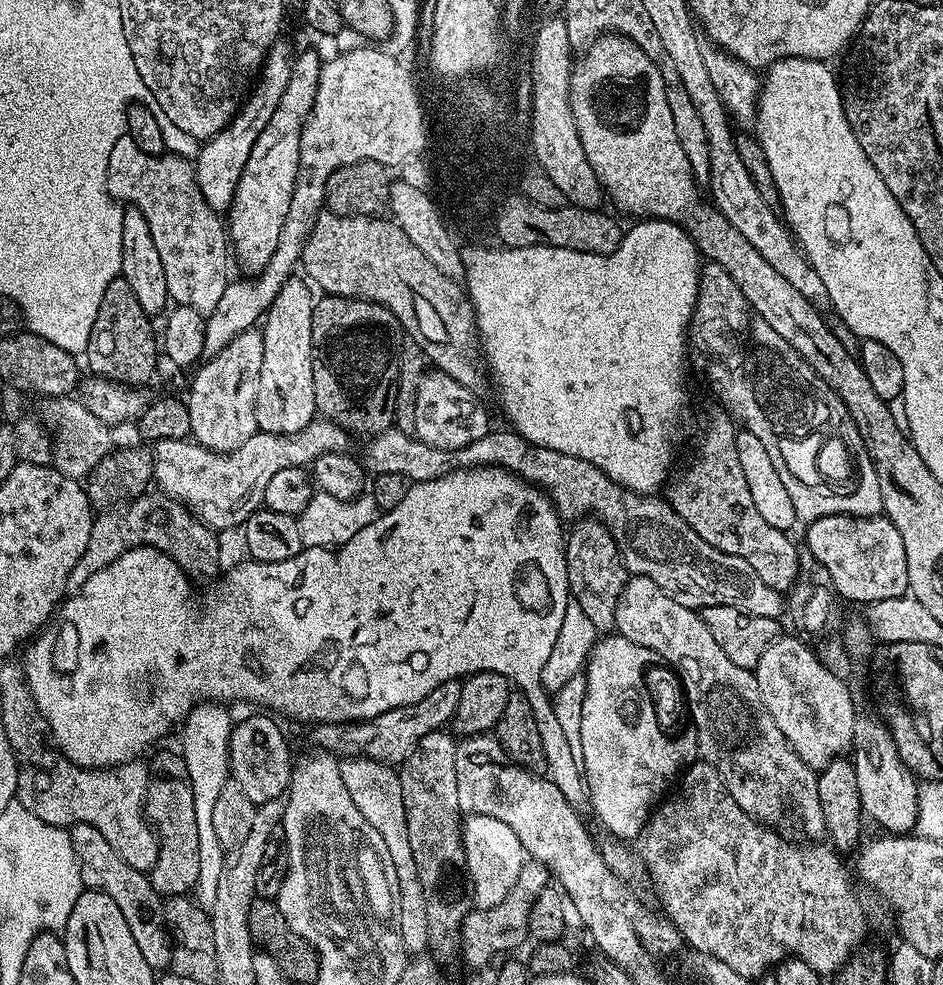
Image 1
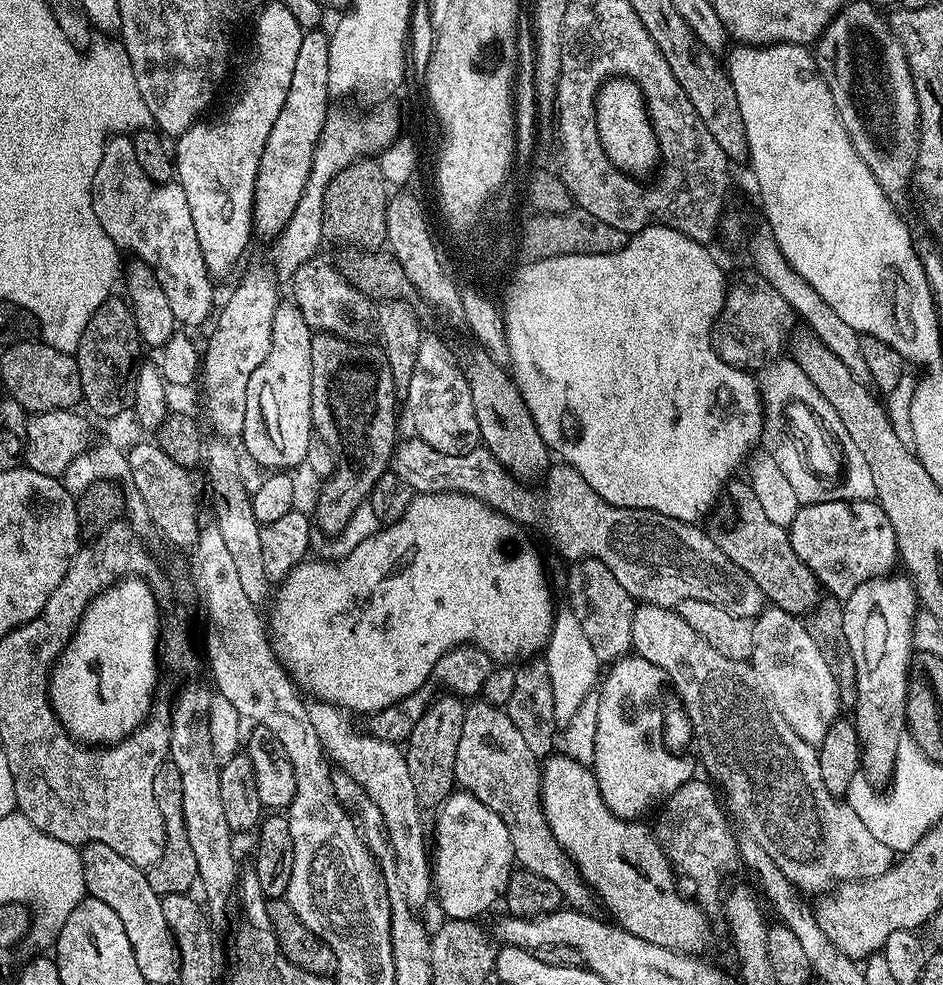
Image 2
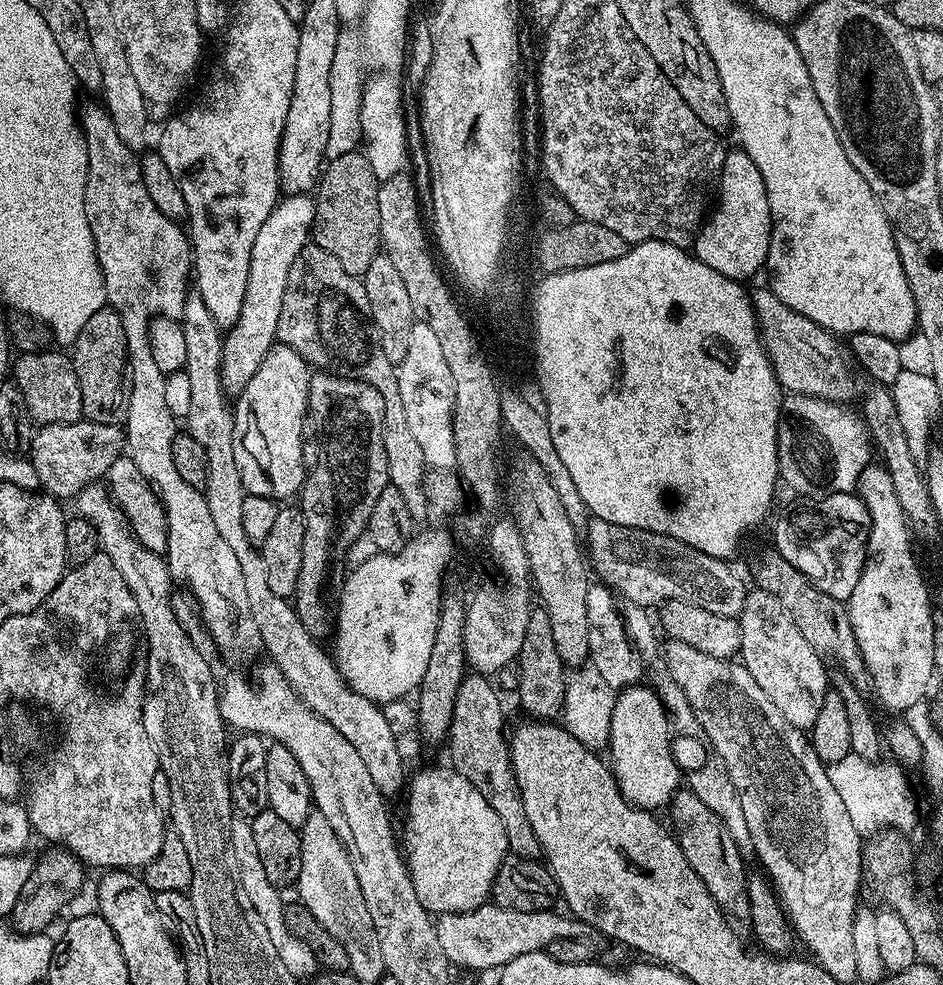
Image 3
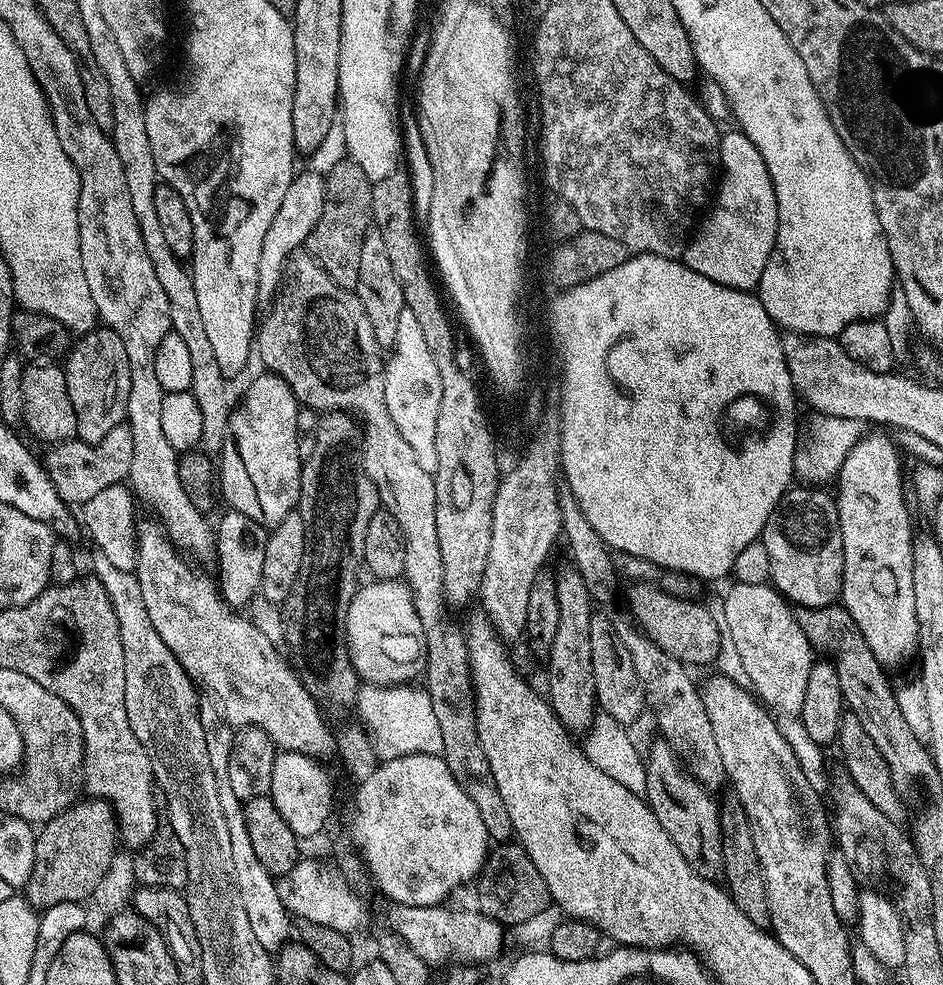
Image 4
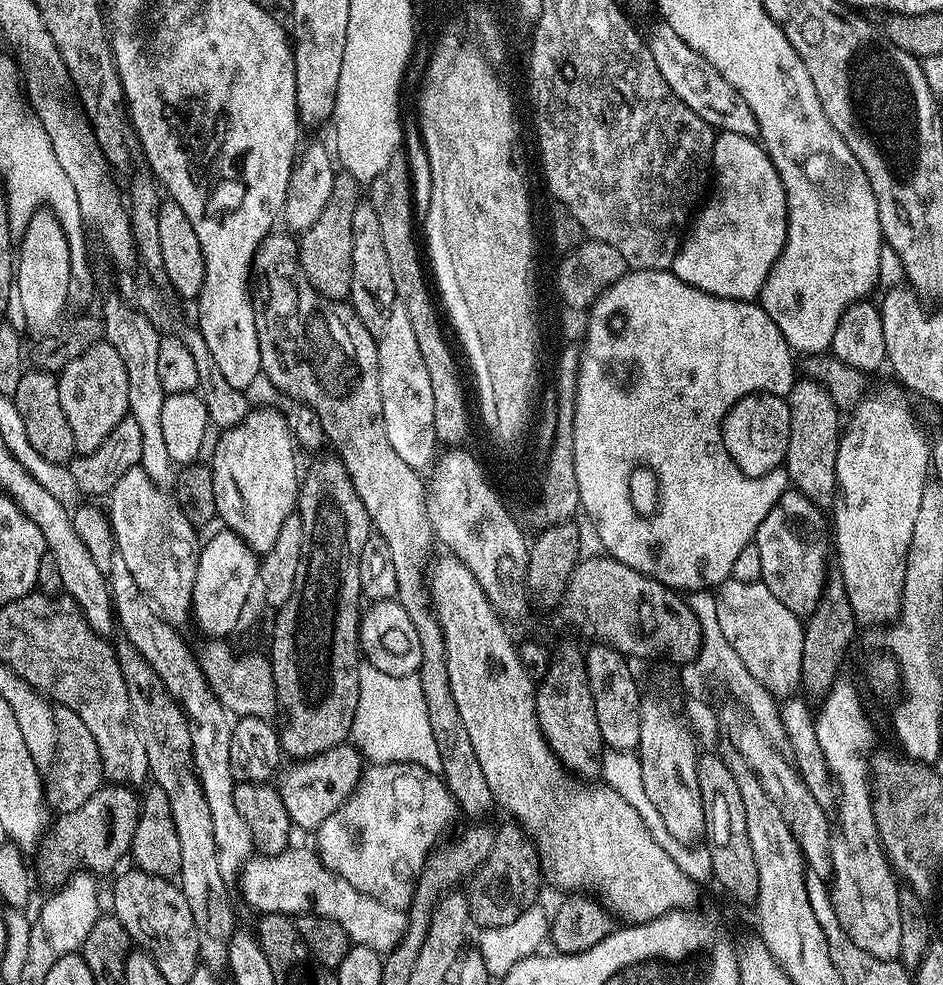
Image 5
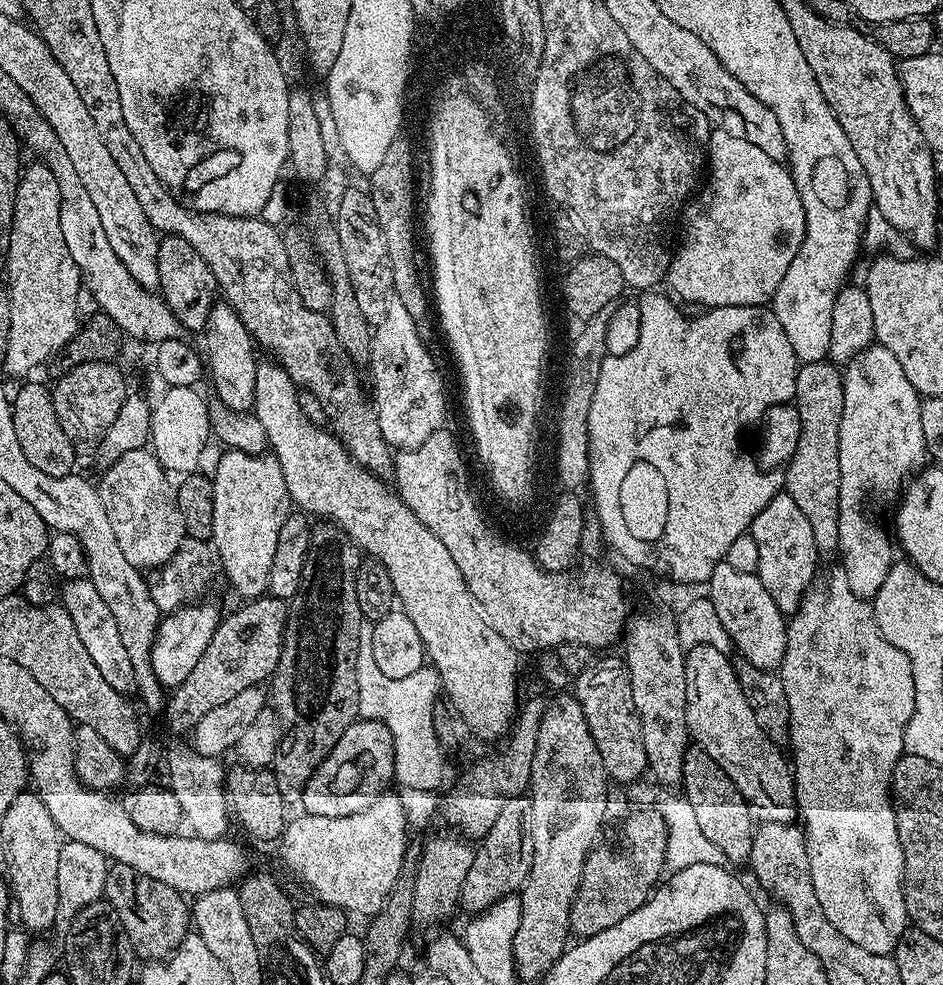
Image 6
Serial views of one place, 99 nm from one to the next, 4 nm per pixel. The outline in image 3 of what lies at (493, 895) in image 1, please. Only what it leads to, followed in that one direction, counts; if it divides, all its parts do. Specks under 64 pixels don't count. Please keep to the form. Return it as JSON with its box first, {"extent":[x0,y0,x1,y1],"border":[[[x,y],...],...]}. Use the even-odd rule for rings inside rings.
{"extent":[402,766,510,914],"border":[[[451,766],[424,768],[406,784],[408,809],[404,812],[404,838],[402,834],[402,856],[408,866],[409,878],[414,886],[418,902],[430,914],[446,912],[469,912],[481,908],[492,895],[492,883],[509,855],[510,849],[502,818],[494,814],[490,802],[474,790],[466,778]]]}

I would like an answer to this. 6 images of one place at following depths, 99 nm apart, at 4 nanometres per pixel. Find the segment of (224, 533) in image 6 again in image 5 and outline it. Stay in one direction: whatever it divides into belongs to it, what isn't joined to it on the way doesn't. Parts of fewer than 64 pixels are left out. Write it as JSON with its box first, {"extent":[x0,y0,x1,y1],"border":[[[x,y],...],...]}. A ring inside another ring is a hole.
{"extent":[210,407,301,554],"border":[[[253,407],[249,411],[248,416],[244,420],[238,422],[232,428],[223,429],[219,433],[220,441],[216,444],[216,449],[212,452],[212,460],[210,459],[210,467],[214,474],[214,498],[216,499],[216,515],[222,521],[223,527],[239,534],[246,543],[252,548],[253,552],[263,554],[270,550],[270,546],[274,546],[274,541],[278,538],[278,530],[282,530],[282,522],[286,522],[286,518],[290,518],[292,512],[297,511],[298,497],[300,494],[301,477],[296,476],[296,452],[297,445],[294,443],[291,427],[288,425],[287,415],[283,411],[279,412],[276,408],[256,408]]]}

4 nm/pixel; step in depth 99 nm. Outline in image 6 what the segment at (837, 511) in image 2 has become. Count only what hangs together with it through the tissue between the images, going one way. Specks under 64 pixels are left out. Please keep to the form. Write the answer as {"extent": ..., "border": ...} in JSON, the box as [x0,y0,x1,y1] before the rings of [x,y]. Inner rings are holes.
{"extent":[751,491,818,614],"border":[[[777,491],[765,499],[762,514],[754,518],[751,536],[752,544],[756,547],[754,571],[762,586],[766,586],[766,594],[774,598],[774,606],[778,606],[778,610],[786,614],[796,612],[818,576],[814,530],[810,530],[810,521],[806,519],[806,514],[798,510],[794,498],[790,498],[787,492]]]}

